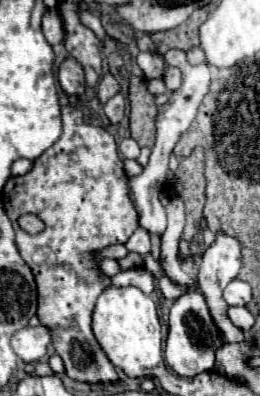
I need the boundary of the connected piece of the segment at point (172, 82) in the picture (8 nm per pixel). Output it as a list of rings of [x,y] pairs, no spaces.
[[[167,67],[165,75],[163,75],[163,81],[165,81],[169,91],[175,91],[181,85],[181,71],[177,67]]]

